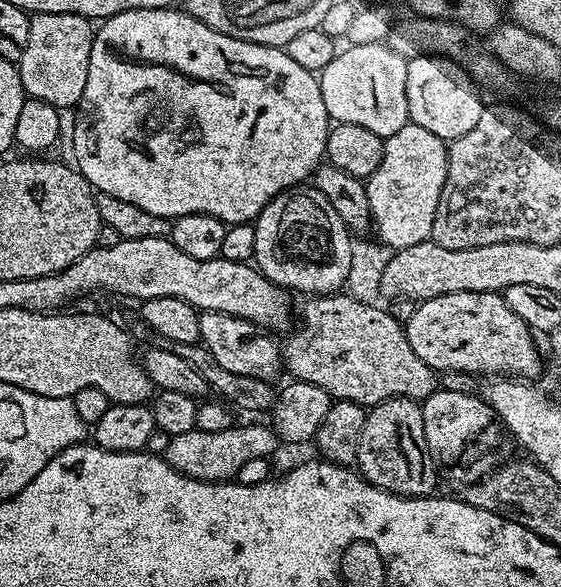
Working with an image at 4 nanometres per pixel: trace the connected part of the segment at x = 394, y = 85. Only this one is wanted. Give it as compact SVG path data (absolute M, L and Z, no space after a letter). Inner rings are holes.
M381 42L347 45L339 49L332 64L328 64L328 68L317 75L320 96L324 96L324 108L328 108L328 116L335 123L360 124L360 128L376 132L376 136L383 140L400 132L400 128L410 121L406 64L407 59L401 58Z

